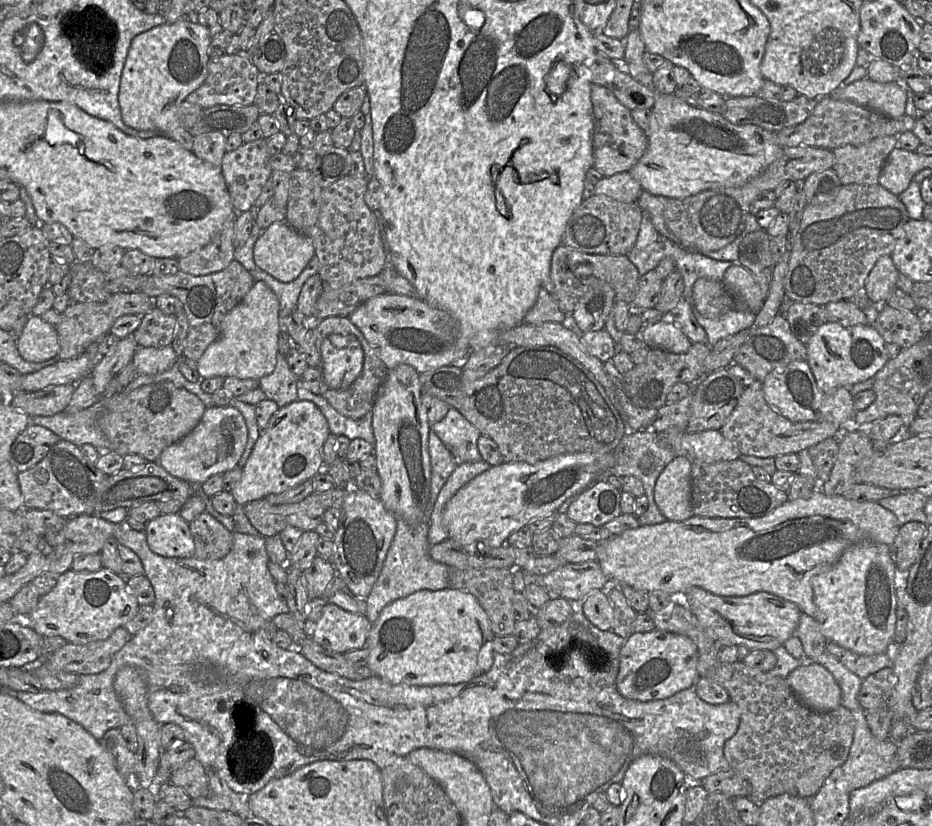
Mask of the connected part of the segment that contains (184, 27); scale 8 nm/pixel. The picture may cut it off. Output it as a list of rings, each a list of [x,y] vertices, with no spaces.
[[[191,21],[165,22],[134,37],[122,69],[118,93],[123,122],[136,130],[158,131],[192,151],[193,136],[180,120],[180,105],[208,76],[211,40],[206,27]]]

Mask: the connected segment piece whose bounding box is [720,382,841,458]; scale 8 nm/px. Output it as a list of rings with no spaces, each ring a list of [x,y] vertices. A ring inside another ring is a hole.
[[[761,382],[744,388],[734,410],[720,428],[721,434],[730,440],[743,455],[769,458],[798,453],[830,437],[839,435],[840,427],[827,421],[792,422],[778,413],[766,401]]]

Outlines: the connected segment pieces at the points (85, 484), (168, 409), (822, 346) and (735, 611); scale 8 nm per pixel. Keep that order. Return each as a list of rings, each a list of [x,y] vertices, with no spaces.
[[[60,439],[40,462],[19,472],[17,477],[26,510],[48,510],[70,519],[80,515],[95,515],[107,475],[90,464],[77,445]]]
[[[170,381],[141,386],[127,393],[98,418],[98,427],[121,456],[138,454],[156,462],[169,445],[189,434],[201,420],[206,405],[195,394]]]
[[[826,322],[806,344],[806,361],[819,390],[831,394],[838,387],[851,387],[858,382],[874,378],[890,359],[885,344],[882,336],[871,325],[851,326]]]
[[[690,588],[678,595],[714,640],[744,645],[750,650],[774,651],[795,634],[802,611],[793,602],[768,592],[746,596],[719,596],[702,588]]]

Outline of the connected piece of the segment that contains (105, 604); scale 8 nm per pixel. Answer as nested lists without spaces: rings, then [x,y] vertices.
[[[102,567],[96,572],[69,570],[57,578],[56,586],[39,598],[29,615],[20,619],[41,637],[59,636],[71,644],[86,644],[108,638],[136,615],[139,603],[123,575]]]

